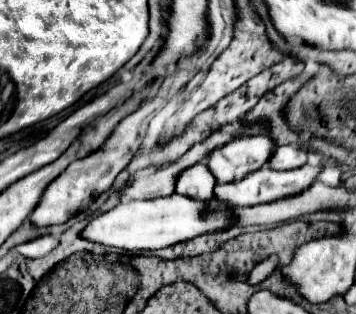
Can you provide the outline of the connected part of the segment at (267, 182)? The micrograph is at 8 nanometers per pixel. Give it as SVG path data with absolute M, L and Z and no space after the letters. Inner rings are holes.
M304 164L304 168L296 168L296 170L286 170L286 172L278 172L278 170L270 170L270 168L260 168L258 172L252 172L250 176L246 176L240 182L232 182L232 184L222 184L216 186L214 196L220 202L232 204L232 206L256 206L256 204L268 204L268 200L280 200L280 196L296 196L296 192L304 192L304 188L310 188L318 174L322 172L322 166L312 166L312 164Z

